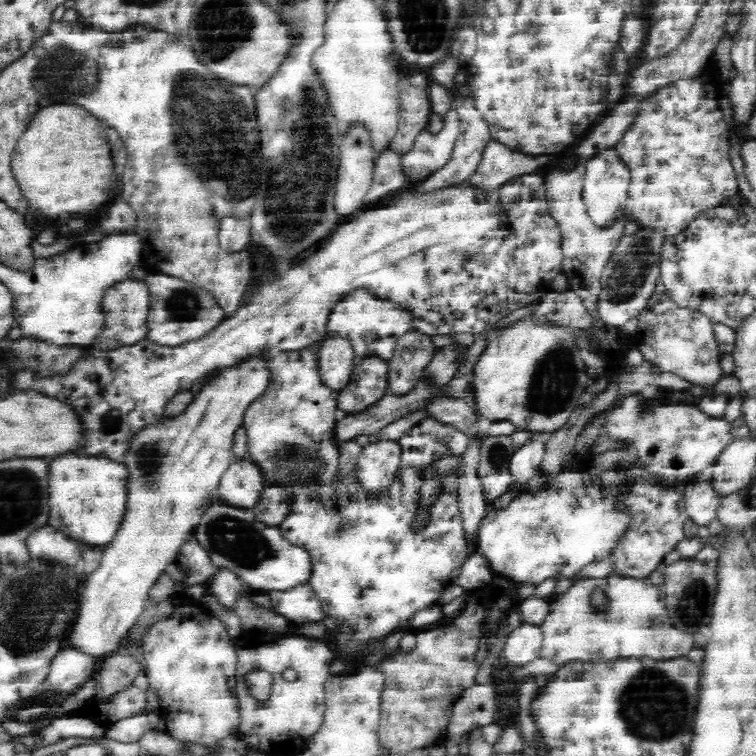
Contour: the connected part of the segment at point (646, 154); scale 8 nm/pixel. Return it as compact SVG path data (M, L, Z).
M712 54L696 76L676 80L638 102L640 110L636 112L632 126L614 146L618 159L630 171L624 216L628 221L636 222L640 228L652 230L668 240L683 233L702 212L716 209L732 197L740 196L735 168L731 163L731 132L720 107L727 83Z

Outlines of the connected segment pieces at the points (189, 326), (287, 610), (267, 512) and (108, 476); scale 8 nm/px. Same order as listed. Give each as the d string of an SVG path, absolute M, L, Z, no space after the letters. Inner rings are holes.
M152 273L142 277L140 282L144 283L148 290L148 312L144 336L150 342L164 346L182 344L184 340L202 336L226 317L223 308L207 290L188 284L182 279Z
M309 586L286 592L270 591L268 598L270 598L271 609L286 620L312 622L325 618L319 598Z
M265 488L260 492L257 504L252 508L256 522L278 527L288 515L290 504L284 502L279 488Z
M64 456L52 462L49 525L95 548L107 545L122 525L127 508L128 470L108 458Z

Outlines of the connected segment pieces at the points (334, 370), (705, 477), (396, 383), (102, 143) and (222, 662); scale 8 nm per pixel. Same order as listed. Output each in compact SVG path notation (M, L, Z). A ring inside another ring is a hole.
M326 336L317 346L322 382L332 390L346 388L358 359L352 345L340 337Z
M711 469L698 472L686 486L681 487L686 501L686 513L699 526L707 526L717 517L723 497L714 489Z
M411 329L400 336L388 361L391 394L405 395L418 385L422 370L438 349L431 343L432 336L419 330Z
M54 104L40 110L24 132L11 162L30 206L46 216L88 212L114 196L114 162L106 140L106 124L80 106Z
M187 596L170 597L174 609L166 618L150 624L142 634L140 650L146 662L149 688L146 690L151 711L144 717L133 716L107 725L106 737L121 743L136 743L146 730L156 730L171 735L178 740L193 740L198 744L215 747L225 742L238 742L238 699L232 688L228 687L228 678L236 670L234 641L228 635L226 625L222 623L198 601Z

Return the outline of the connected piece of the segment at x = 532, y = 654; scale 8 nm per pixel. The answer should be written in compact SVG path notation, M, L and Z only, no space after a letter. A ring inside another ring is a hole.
M523 622L507 636L502 656L516 666L534 662L541 657L543 638L541 627Z

